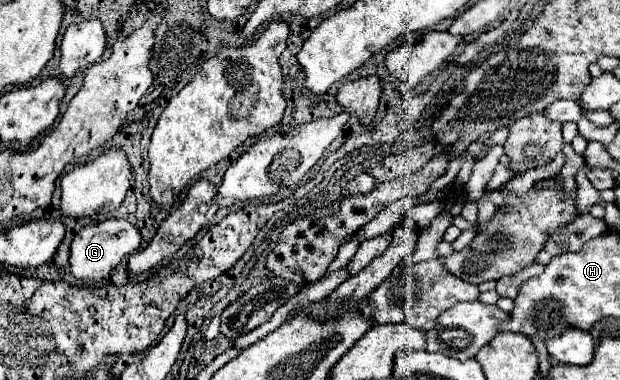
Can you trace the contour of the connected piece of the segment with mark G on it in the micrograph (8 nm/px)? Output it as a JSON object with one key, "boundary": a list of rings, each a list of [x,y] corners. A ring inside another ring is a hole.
{"boundary":[[[110,218],[94,226],[84,226],[70,244],[70,272],[76,280],[98,284],[108,278],[108,274],[120,264],[124,256],[136,254],[140,248],[140,232],[128,220]]]}

